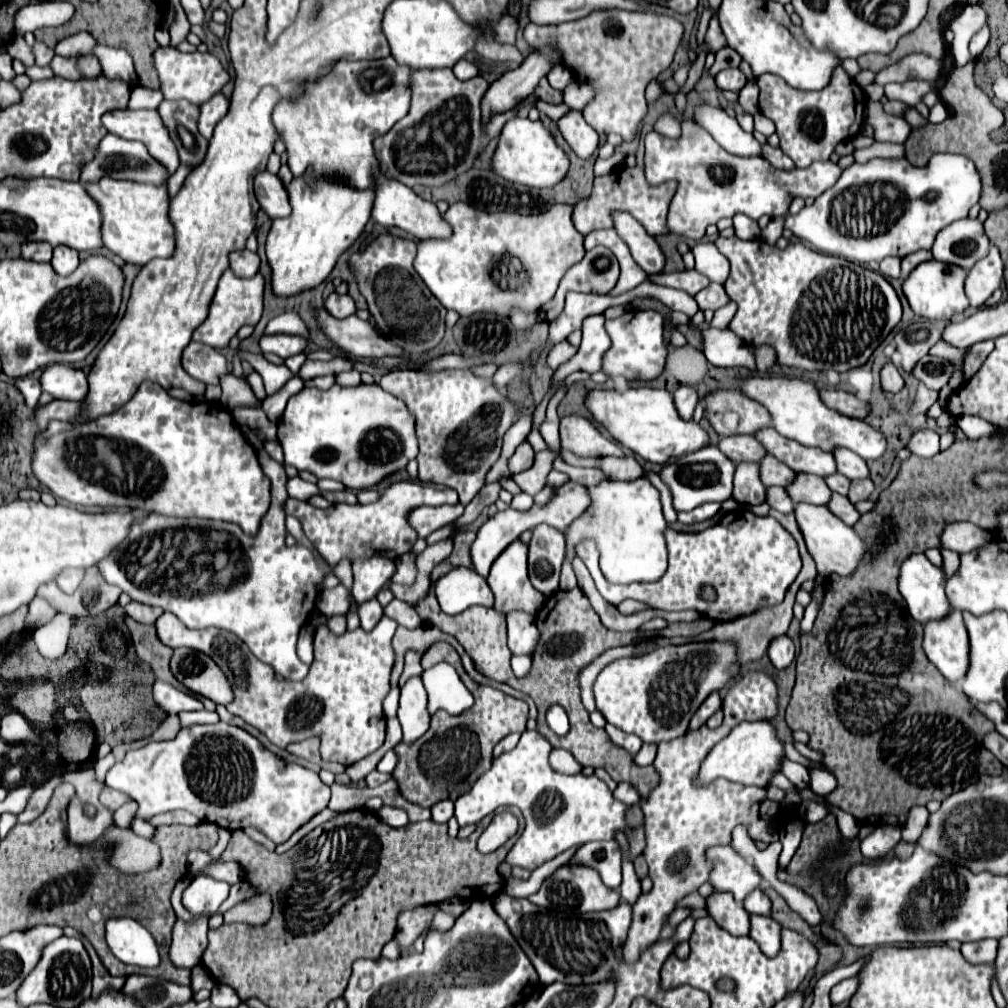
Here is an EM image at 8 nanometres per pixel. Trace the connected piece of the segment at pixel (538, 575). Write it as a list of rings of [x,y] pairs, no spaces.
[[[549,525],[533,529],[529,541],[529,579],[537,591],[551,595],[559,589],[559,573],[565,557],[565,537]]]

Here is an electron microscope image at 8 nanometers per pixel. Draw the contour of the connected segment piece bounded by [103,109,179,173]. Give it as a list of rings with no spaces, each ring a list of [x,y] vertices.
[[[119,109],[103,115],[103,125],[109,133],[115,133],[123,139],[143,141],[149,147],[149,153],[157,161],[165,163],[171,173],[179,167],[177,147],[169,137],[169,131],[157,109]]]

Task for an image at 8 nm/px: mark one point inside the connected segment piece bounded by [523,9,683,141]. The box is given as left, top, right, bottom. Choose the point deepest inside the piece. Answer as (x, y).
(617, 52)

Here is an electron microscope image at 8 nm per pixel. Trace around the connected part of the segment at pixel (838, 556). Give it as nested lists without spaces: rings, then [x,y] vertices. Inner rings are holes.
[[[797,503],[795,505],[795,519],[797,519],[797,525],[805,537],[805,543],[807,543],[807,549],[811,553],[811,557],[815,559],[817,563],[817,569],[823,577],[831,575],[833,571],[839,573],[839,575],[847,575],[853,571],[853,567],[857,567],[857,563],[861,561],[863,557],[863,551],[865,551],[865,545],[863,541],[859,539],[859,535],[845,523],[841,523],[841,519],[833,517],[831,511],[823,505],[805,505],[805,503]]]

